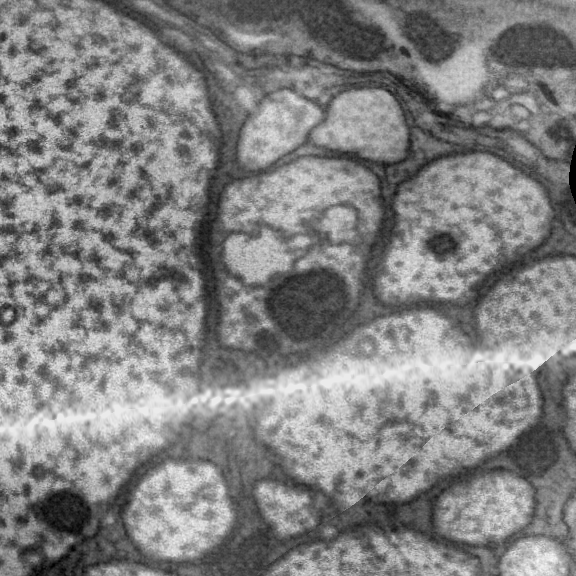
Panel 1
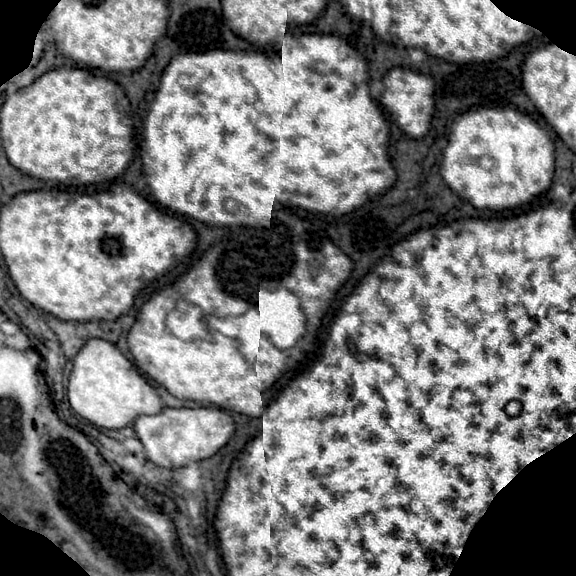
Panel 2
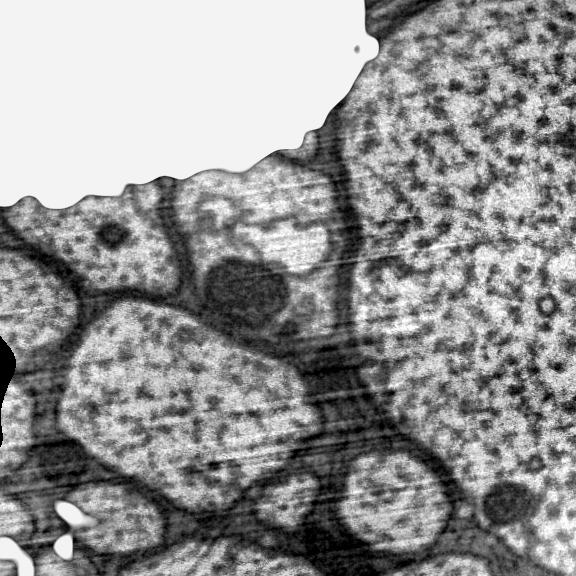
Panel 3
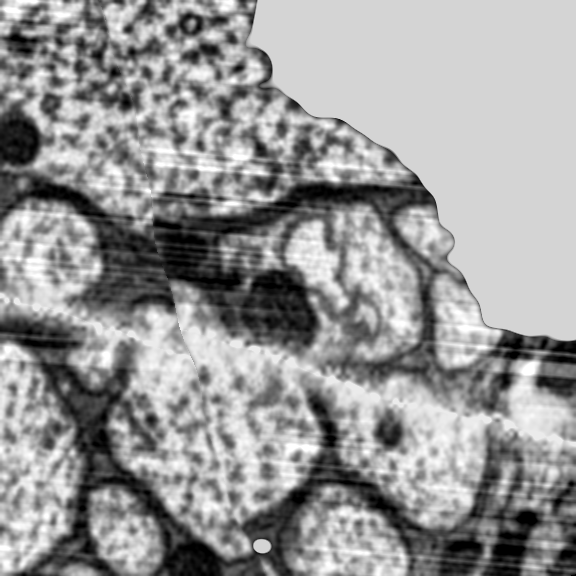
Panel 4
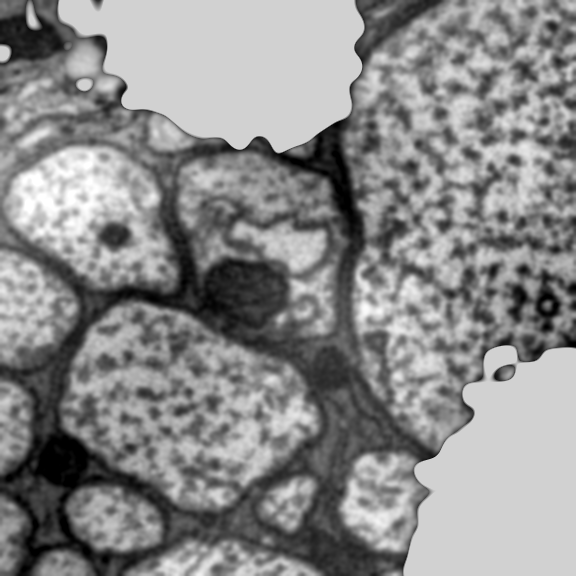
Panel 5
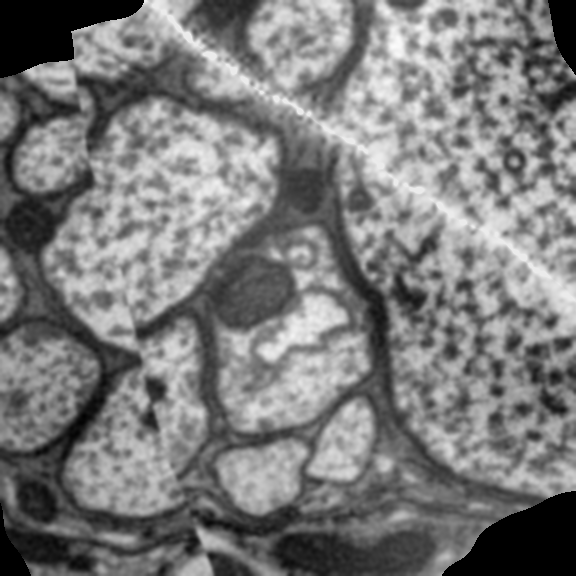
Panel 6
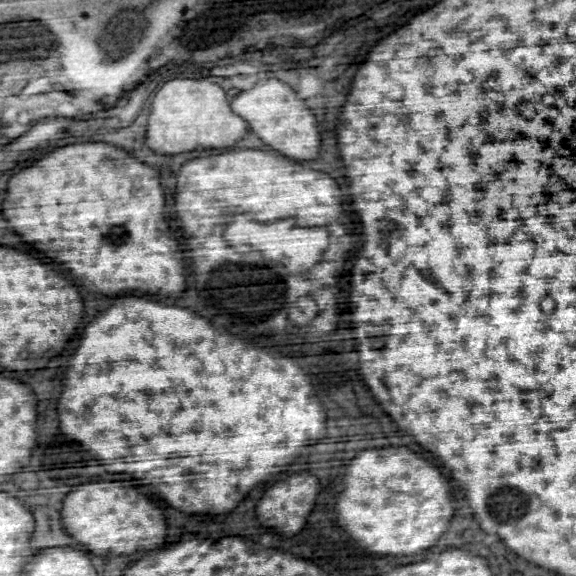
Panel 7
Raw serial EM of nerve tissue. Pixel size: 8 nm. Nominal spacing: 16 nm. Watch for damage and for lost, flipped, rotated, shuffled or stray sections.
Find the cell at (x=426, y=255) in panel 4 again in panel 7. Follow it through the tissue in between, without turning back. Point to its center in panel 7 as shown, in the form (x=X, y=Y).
(x=273, y=114)

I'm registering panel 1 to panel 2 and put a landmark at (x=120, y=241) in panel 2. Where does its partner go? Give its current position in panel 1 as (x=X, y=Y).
(x=437, y=253)

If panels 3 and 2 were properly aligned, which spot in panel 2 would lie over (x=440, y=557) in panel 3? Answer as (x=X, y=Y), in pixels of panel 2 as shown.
(x=567, y=140)

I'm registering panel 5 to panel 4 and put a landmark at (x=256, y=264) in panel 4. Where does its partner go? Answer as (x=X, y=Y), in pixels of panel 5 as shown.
(x=298, y=303)

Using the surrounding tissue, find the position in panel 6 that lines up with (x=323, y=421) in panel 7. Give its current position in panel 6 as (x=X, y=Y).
(x=281, y=144)

